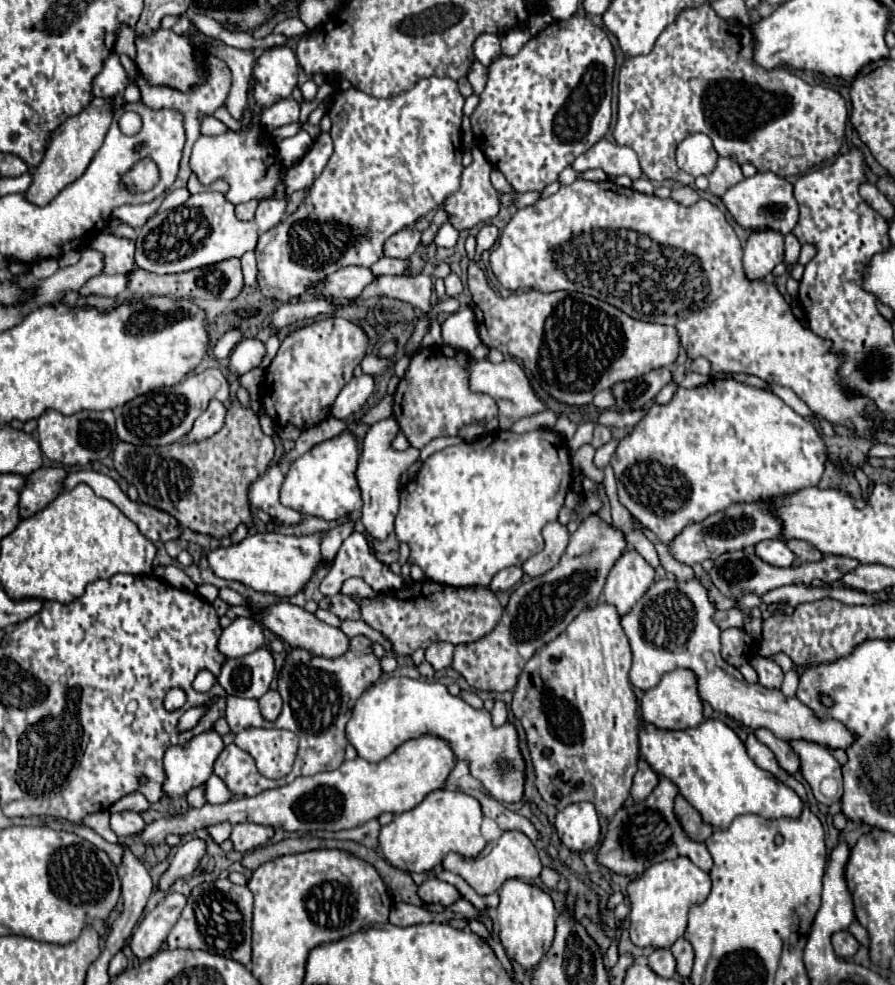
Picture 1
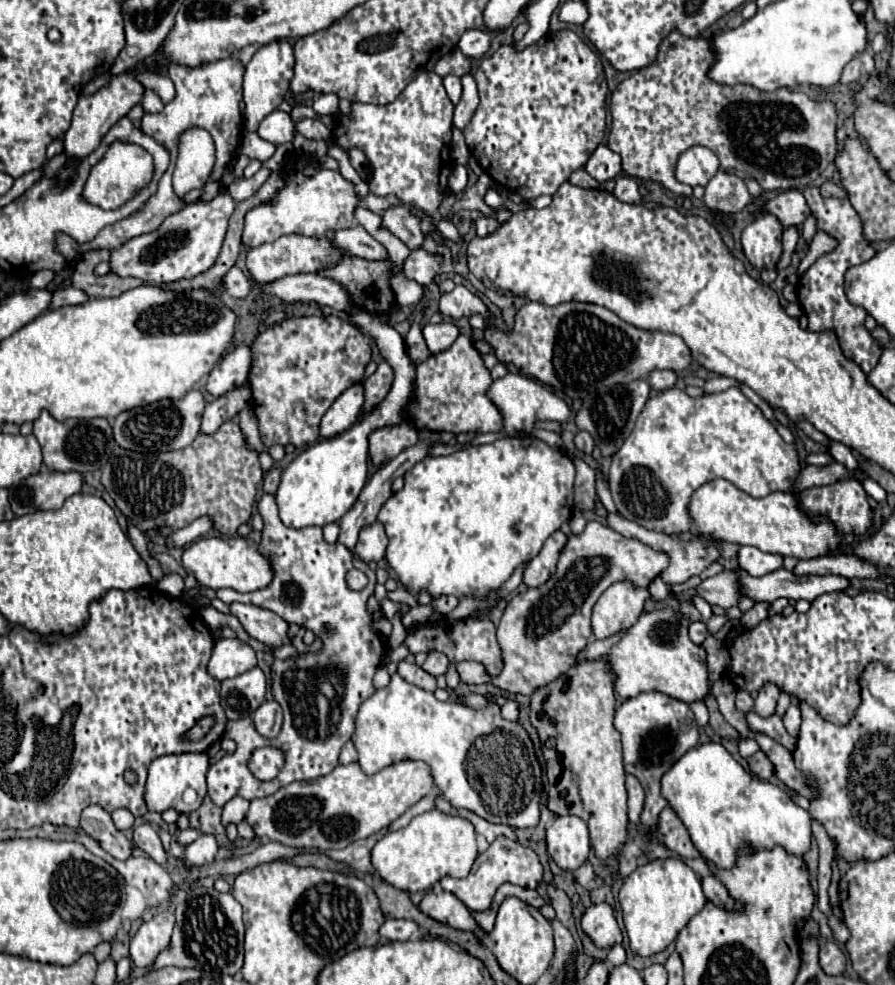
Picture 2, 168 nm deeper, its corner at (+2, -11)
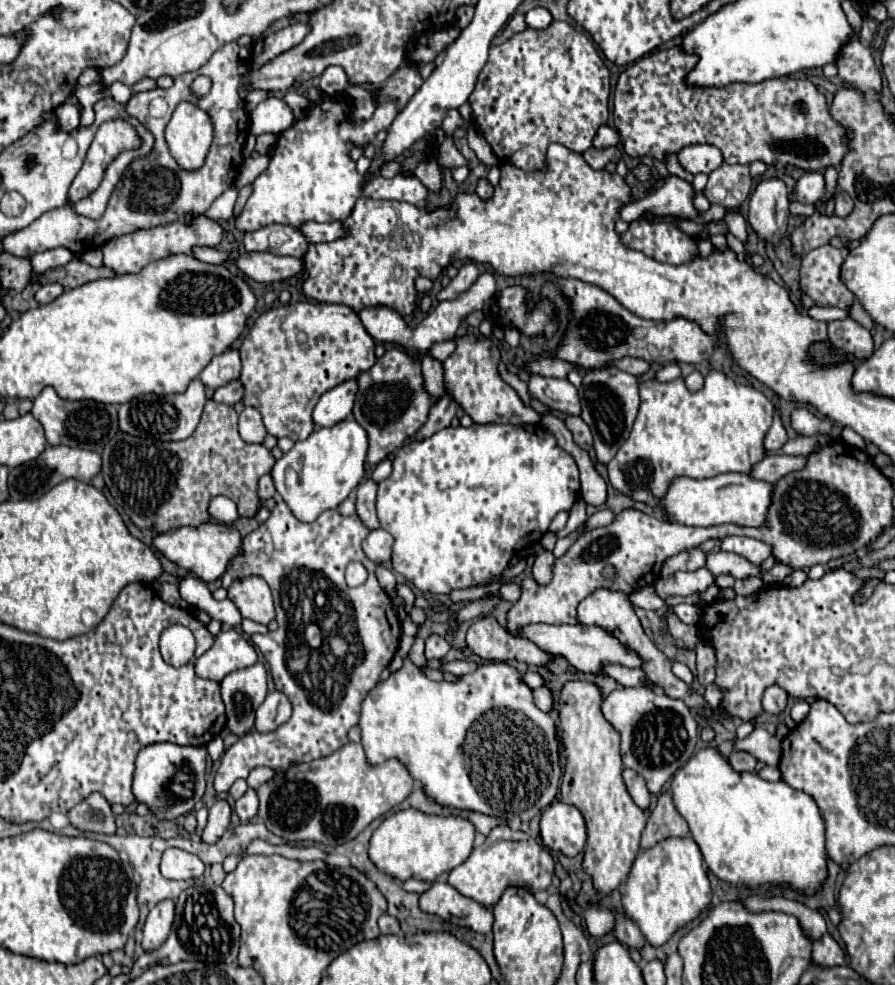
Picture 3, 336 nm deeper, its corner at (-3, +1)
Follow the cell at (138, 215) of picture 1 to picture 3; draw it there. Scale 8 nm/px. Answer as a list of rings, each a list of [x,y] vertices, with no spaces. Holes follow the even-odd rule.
[[[237,42],[225,44],[219,52],[215,52],[211,56],[211,60],[195,70],[195,72],[187,72],[175,78],[175,84],[167,90],[157,88],[151,92],[143,92],[143,94],[133,94],[133,98],[127,104],[127,112],[129,116],[135,116],[139,122],[143,122],[143,126],[147,126],[153,136],[155,136],[155,148],[151,150],[151,156],[139,158],[135,160],[135,164],[131,164],[131,168],[127,168],[127,172],[123,174],[123,180],[119,182],[119,186],[115,188],[107,210],[103,214],[103,218],[99,220],[91,220],[85,216],[79,216],[71,206],[61,206],[55,208],[47,214],[43,214],[39,220],[35,220],[35,224],[23,228],[23,232],[15,232],[11,236],[3,238],[3,248],[5,252],[13,254],[13,256],[23,256],[29,258],[35,252],[45,252],[51,248],[67,248],[73,254],[83,254],[89,248],[85,248],[85,244],[89,246],[103,246],[107,240],[121,236],[123,232],[135,232],[135,228],[153,228],[159,224],[167,224],[171,220],[177,220],[181,216],[185,216],[187,212],[195,212],[195,214],[205,214],[209,210],[209,206],[213,204],[215,198],[219,198],[237,178],[241,164],[243,164],[243,144],[249,136],[249,114],[245,110],[245,102],[239,96],[239,82],[241,82],[241,74],[247,72],[247,68],[251,68],[251,50],[245,48],[245,62],[241,58],[241,46]],[[197,76],[207,76],[211,78],[213,86],[209,90],[207,96],[197,96],[191,90],[191,82]],[[151,96],[163,98],[167,102],[167,114],[163,118],[151,118],[149,116],[149,102]],[[181,100],[193,102],[195,106],[203,108],[211,120],[213,120],[214,139],[209,150],[207,158],[199,170],[195,172],[183,172],[173,156],[169,154],[167,142],[165,142],[165,126],[171,120],[171,112],[177,108],[177,104]]]

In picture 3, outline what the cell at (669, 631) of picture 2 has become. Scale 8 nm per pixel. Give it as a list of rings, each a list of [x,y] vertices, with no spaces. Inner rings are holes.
[[[529,624],[519,632],[519,636],[533,640],[541,650],[551,654],[563,654],[569,664],[581,672],[597,674],[601,672],[603,664],[619,664],[625,668],[643,668],[643,660],[631,648],[627,648],[613,632],[599,628],[599,626],[549,626],[549,624]]]

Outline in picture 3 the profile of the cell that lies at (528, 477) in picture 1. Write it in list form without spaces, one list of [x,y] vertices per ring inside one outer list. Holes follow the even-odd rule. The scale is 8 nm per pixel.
[[[473,424],[469,428],[445,428],[439,430],[437,434],[433,434],[431,438],[425,438],[423,442],[407,442],[395,456],[393,460],[393,472],[389,478],[385,478],[383,482],[379,482],[379,490],[377,490],[377,516],[381,522],[381,528],[387,530],[393,538],[393,570],[399,572],[401,576],[405,576],[415,588],[419,588],[421,592],[429,592],[429,594],[449,594],[449,590],[453,588],[471,588],[477,584],[483,584],[485,580],[499,576],[509,560],[523,548],[529,548],[533,544],[537,544],[545,532],[549,532],[549,524],[555,518],[557,512],[561,510],[571,510],[571,506],[575,504],[579,496],[579,468],[573,460],[571,454],[567,454],[563,448],[559,448],[557,440],[553,434],[545,432],[539,424]]]

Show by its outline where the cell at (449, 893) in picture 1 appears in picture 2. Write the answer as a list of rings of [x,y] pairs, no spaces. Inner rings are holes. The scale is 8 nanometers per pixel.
[[[428,892],[420,906],[418,906],[426,916],[430,916],[432,920],[436,922],[442,922],[442,924],[448,924],[456,930],[466,930],[466,932],[472,932],[476,938],[484,938],[486,932],[478,926],[478,922],[474,920],[472,912],[450,892],[442,892],[442,894],[434,894],[434,892]]]

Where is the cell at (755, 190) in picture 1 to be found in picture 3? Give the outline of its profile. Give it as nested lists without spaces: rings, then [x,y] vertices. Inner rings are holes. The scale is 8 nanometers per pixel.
[[[805,172],[789,192],[789,200],[797,200],[801,204],[815,204],[823,198],[825,182],[821,172]]]

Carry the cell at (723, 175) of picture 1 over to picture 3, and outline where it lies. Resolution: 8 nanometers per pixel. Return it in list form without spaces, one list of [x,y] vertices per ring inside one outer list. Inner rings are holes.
[[[723,162],[717,170],[709,174],[709,182],[703,194],[711,204],[721,204],[725,208],[739,208],[751,196],[751,188],[753,178],[749,174],[749,166]],[[715,188],[723,188],[725,196],[717,196]]]

